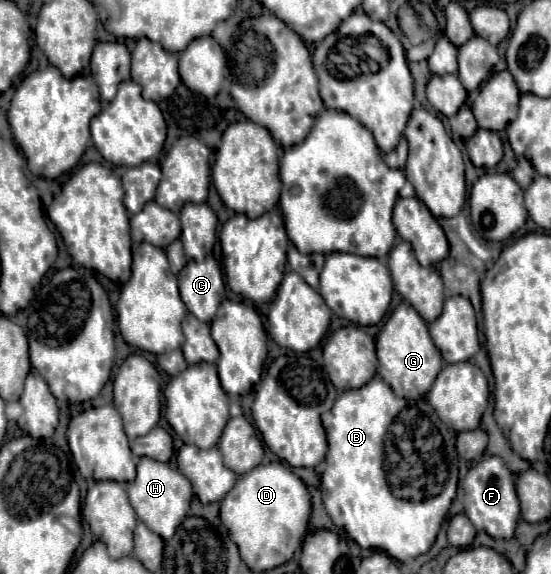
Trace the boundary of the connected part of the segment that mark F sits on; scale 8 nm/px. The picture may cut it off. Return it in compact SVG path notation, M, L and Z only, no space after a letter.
M483 457L483 461L475 463L465 481L465 515L471 519L477 531L485 531L493 539L511 539L521 517L519 499L515 493L515 475L509 471L501 457Z

